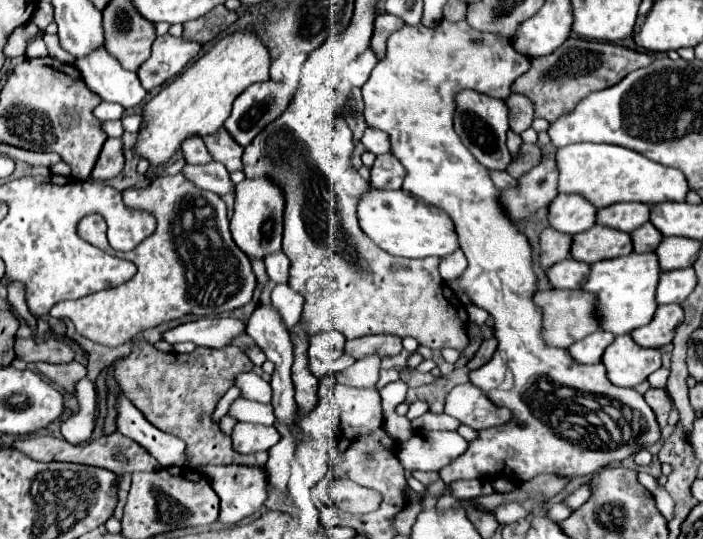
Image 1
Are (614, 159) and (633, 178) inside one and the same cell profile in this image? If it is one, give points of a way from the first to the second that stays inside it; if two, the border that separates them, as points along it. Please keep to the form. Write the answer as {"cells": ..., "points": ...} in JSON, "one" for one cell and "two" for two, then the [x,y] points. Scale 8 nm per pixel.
{"cells":"one","points":[[625,166]]}

